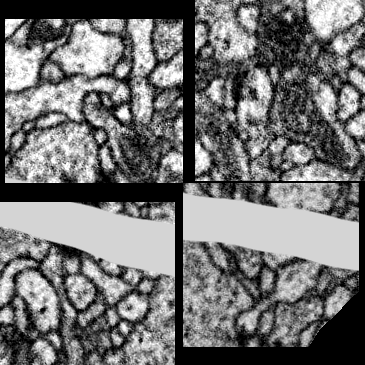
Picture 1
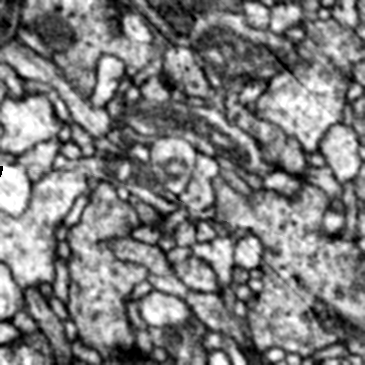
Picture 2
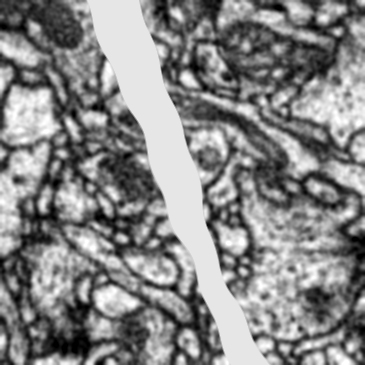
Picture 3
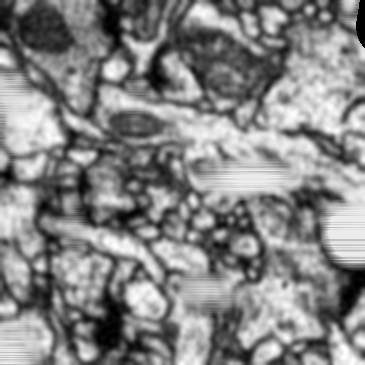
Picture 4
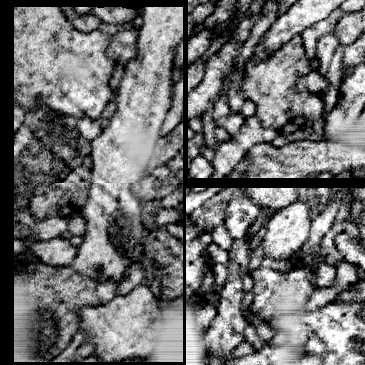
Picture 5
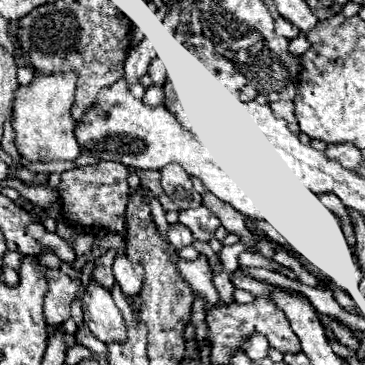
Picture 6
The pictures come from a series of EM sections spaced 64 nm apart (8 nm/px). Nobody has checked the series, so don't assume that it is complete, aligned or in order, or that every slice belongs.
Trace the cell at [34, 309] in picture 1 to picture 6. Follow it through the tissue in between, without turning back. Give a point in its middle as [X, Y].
[100, 315]

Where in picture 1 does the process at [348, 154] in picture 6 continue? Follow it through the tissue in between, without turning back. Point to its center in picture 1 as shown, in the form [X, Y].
[293, 282]

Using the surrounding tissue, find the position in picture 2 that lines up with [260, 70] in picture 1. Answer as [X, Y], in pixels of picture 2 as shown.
[178, 54]

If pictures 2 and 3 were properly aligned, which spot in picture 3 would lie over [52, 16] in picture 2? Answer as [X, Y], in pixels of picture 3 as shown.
[64, 14]

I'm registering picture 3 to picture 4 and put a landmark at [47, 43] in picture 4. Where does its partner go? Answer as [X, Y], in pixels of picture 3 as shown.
[56, 33]

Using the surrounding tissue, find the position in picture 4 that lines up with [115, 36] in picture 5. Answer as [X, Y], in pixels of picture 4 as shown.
[360, 146]

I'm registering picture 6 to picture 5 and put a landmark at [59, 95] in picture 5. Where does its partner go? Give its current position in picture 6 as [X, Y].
[321, 88]

